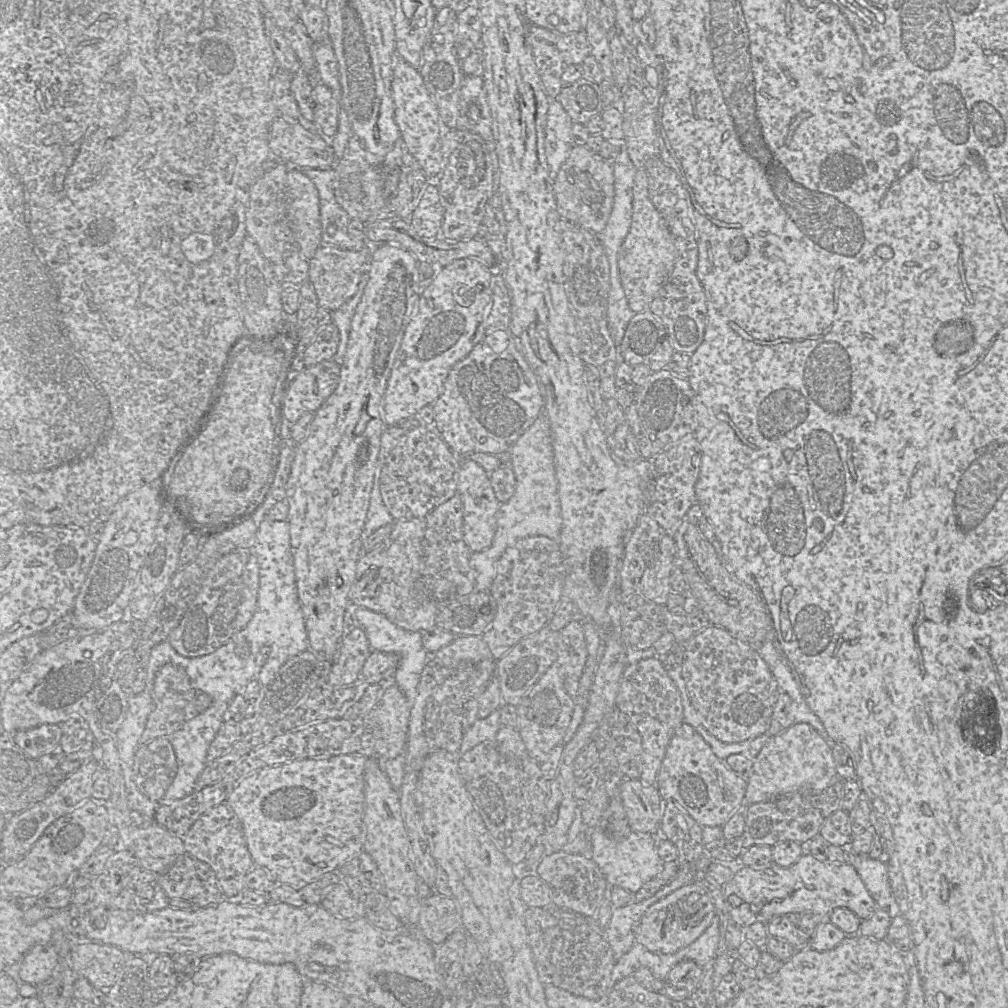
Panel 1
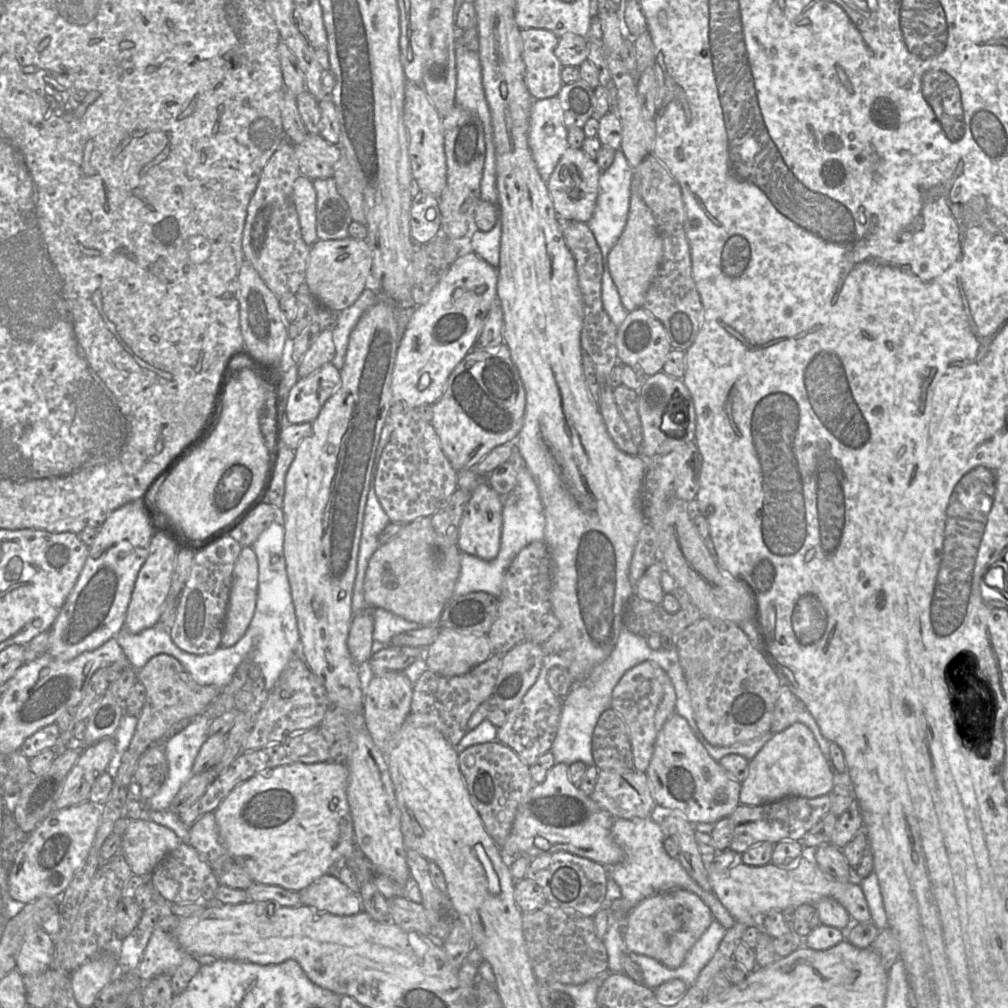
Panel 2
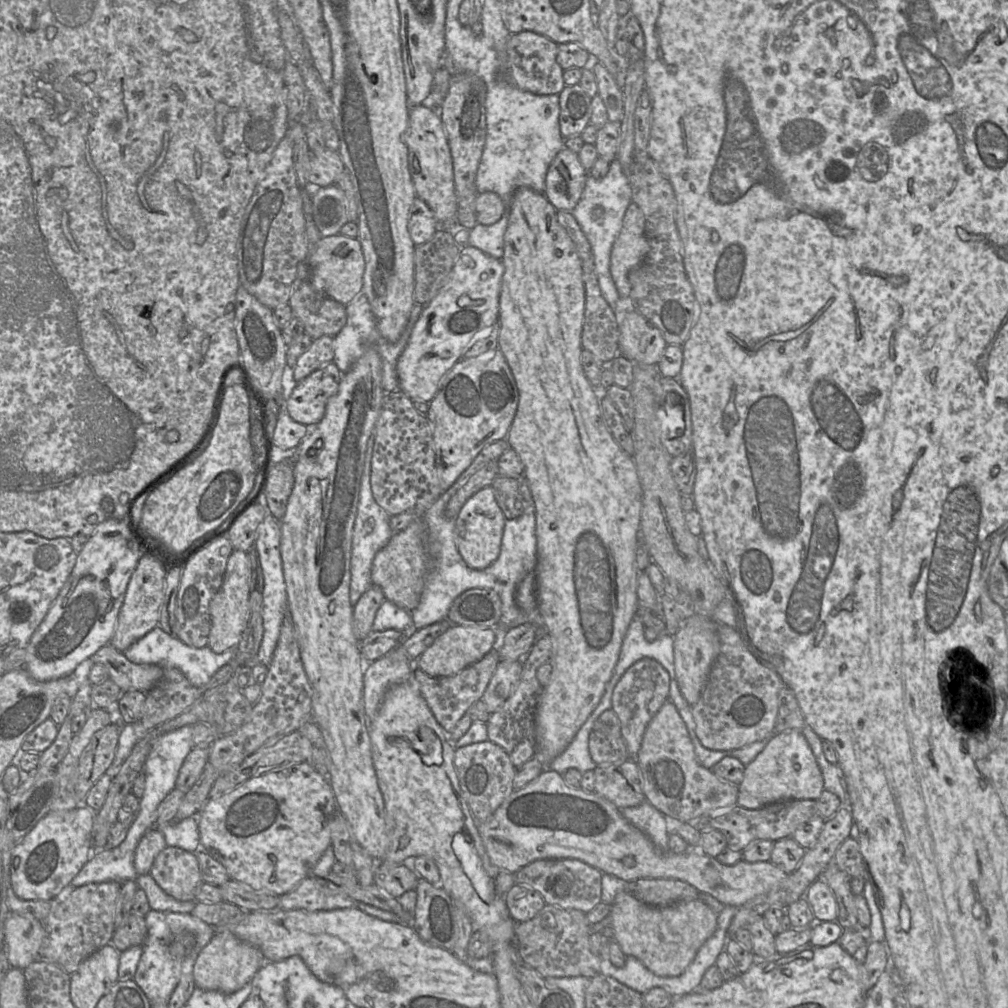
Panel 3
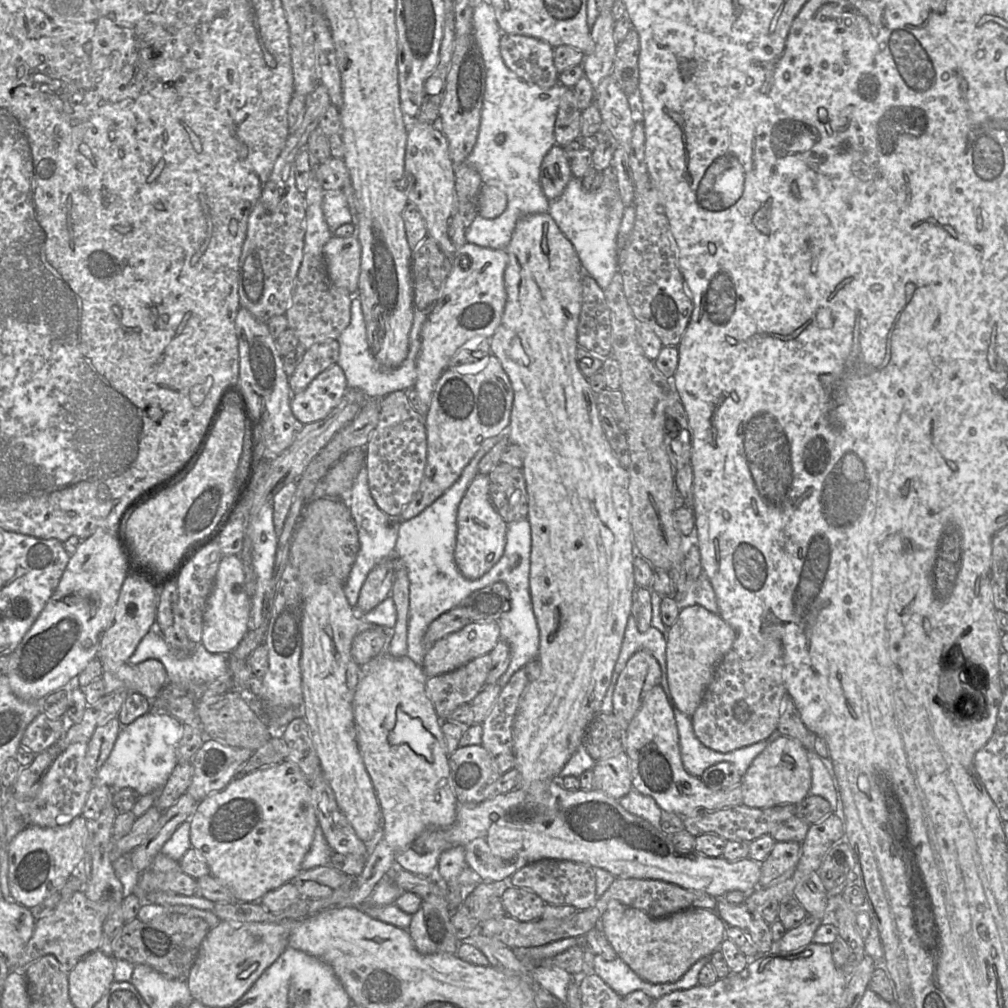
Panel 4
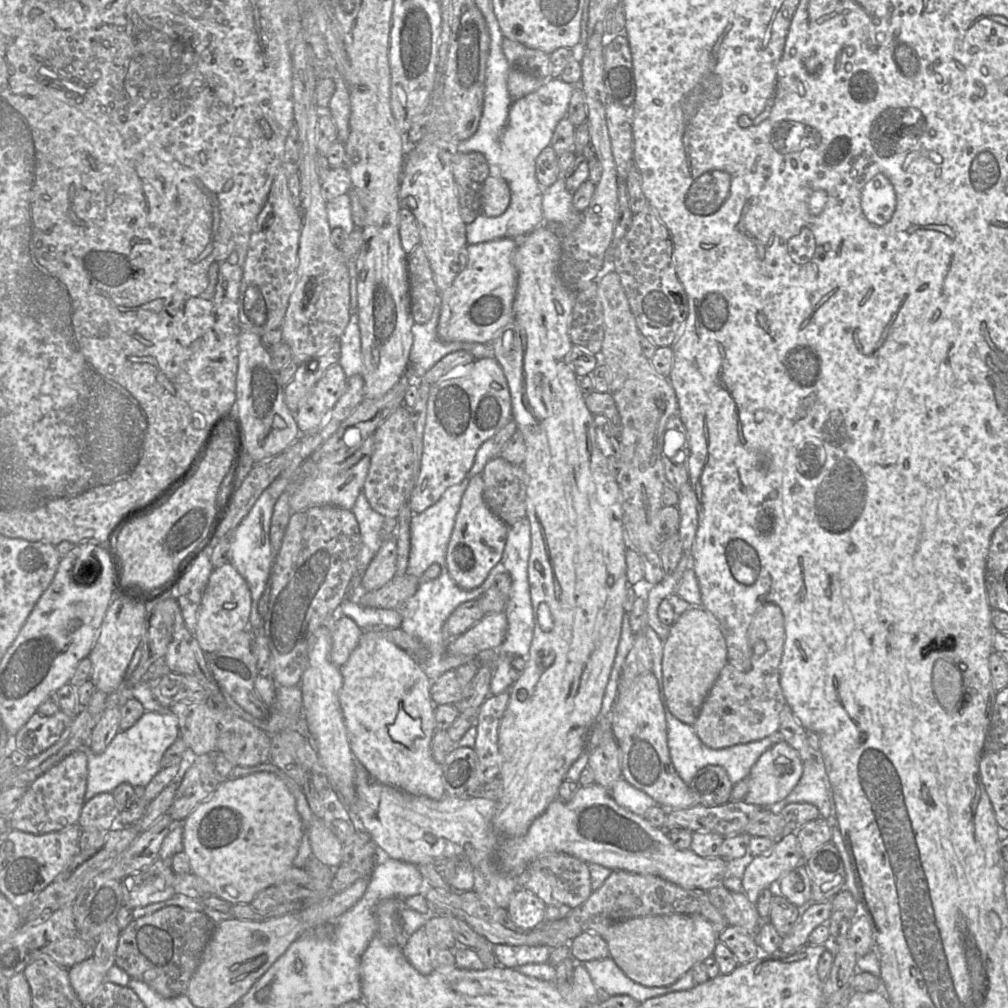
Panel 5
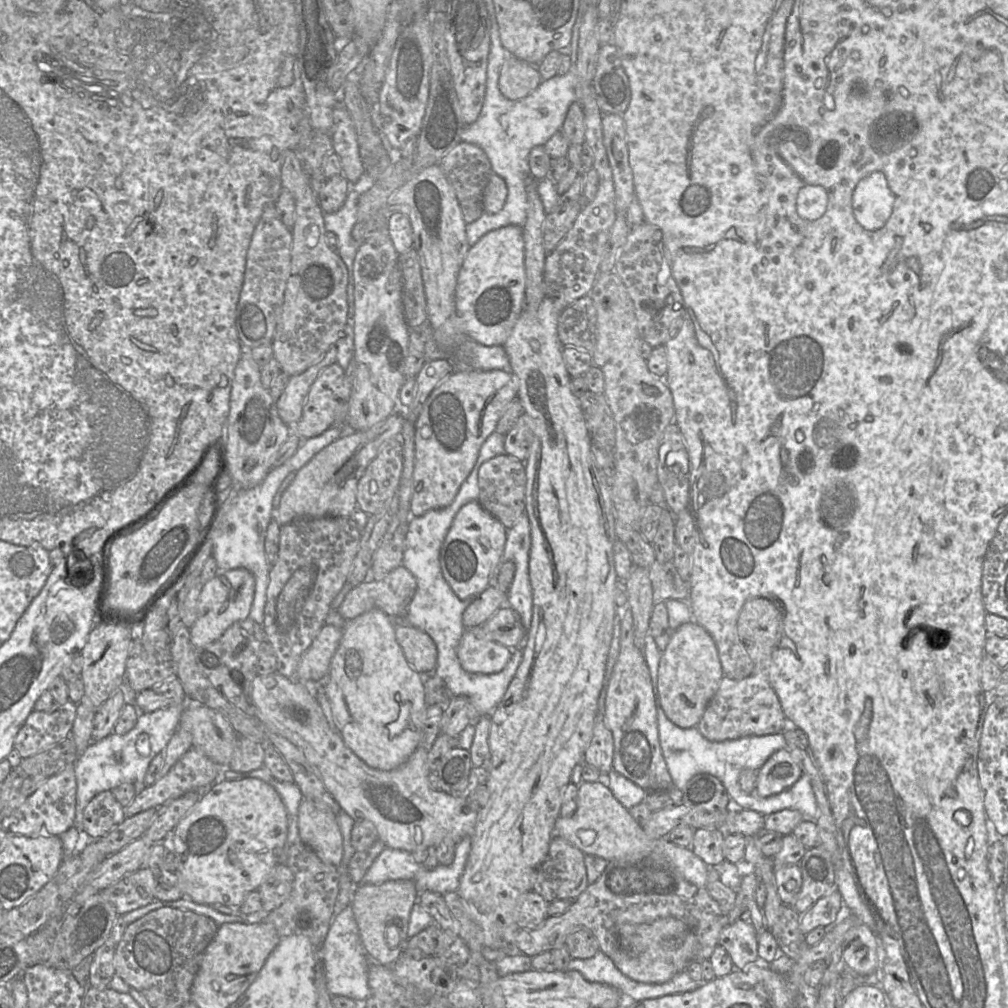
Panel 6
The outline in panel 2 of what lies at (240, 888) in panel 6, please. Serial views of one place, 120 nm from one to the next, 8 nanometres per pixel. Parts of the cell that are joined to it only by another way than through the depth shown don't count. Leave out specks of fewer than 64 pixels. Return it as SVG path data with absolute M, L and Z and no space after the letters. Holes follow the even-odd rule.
M294 763L285 764L259 773L236 786L213 812L218 825L219 835L225 848L236 865L244 869L254 883L276 885L287 890L299 892L321 876L328 874L336 863L336 871L344 865L344 860L356 847L353 820L347 799L349 770L346 763Z

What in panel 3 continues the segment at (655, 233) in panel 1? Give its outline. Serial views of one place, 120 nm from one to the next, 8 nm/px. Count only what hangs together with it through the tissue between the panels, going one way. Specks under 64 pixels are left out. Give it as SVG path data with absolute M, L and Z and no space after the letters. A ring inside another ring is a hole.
M631 202L625 212L622 227L612 247L610 273L621 298L628 298L631 286L628 273L639 266L649 251L645 235L645 217Z

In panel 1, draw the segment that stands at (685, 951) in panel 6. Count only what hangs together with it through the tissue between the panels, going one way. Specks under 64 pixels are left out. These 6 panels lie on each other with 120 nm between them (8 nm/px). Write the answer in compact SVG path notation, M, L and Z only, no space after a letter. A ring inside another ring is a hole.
M690 883L651 905L635 932L635 943L654 953L670 954L690 945L710 925L715 909L710 896L699 883Z

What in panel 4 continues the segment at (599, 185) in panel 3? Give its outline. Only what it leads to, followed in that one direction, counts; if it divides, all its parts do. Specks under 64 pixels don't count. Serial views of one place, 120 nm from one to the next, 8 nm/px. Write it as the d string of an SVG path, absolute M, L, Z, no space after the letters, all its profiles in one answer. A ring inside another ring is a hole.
M611 165L604 169L603 182L597 191L586 191L582 186L582 180L572 176L563 193L549 204L549 215L573 245L584 272L603 290L618 272L617 235L624 210L625 206Z

